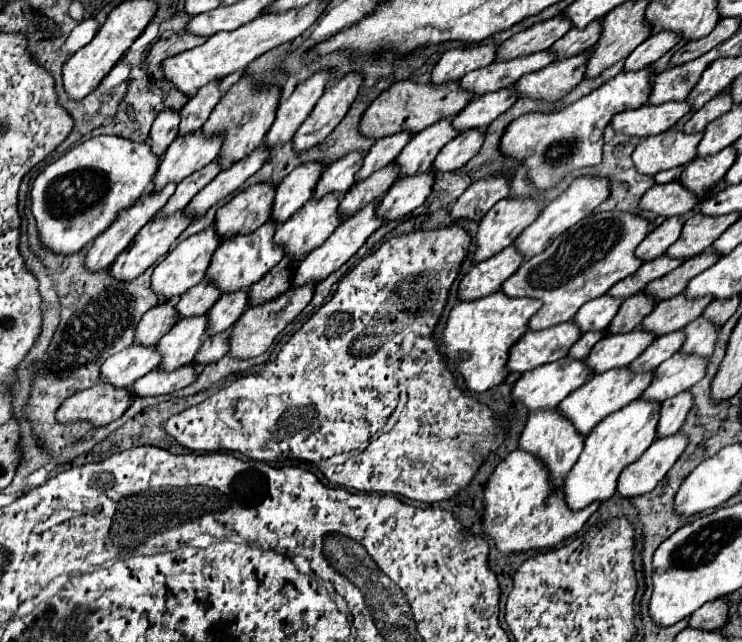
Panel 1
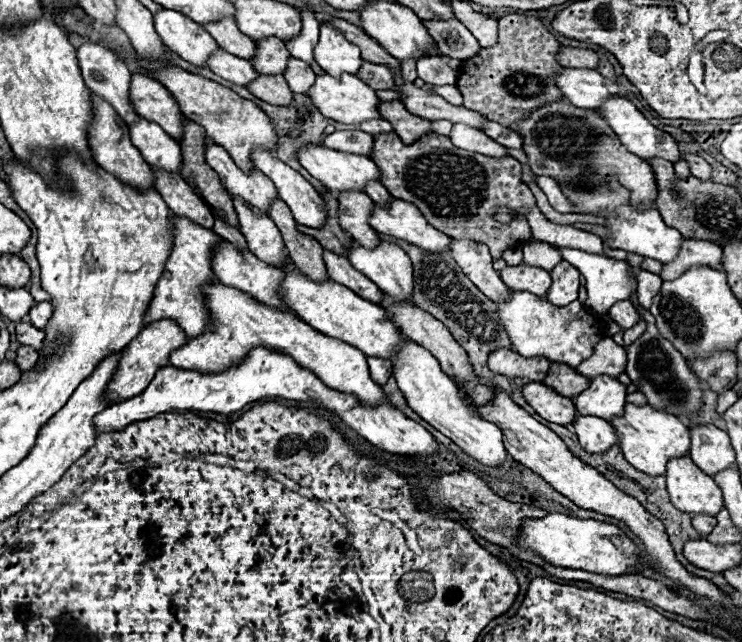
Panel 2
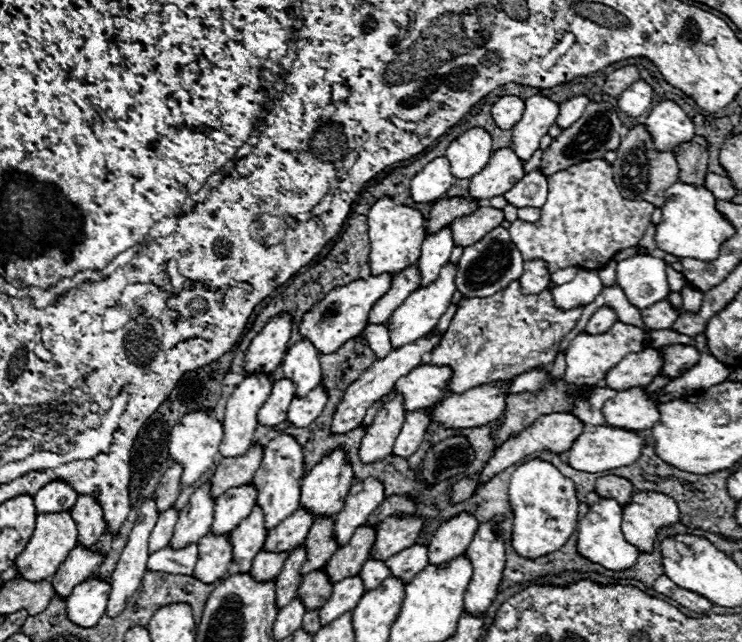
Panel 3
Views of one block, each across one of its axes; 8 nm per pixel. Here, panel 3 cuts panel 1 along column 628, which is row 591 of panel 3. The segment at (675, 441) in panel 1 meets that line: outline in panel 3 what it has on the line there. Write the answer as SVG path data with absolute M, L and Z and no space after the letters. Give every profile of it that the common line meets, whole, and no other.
M486 522L476 530L472 542L466 548L466 556L472 564L472 578L470 578L470 584L464 594L464 614L480 616L488 610L488 606L492 604L492 600L498 594L498 584L502 580L502 570L504 570L504 562L506 562L504 560L504 542L502 542L498 530L494 530L494 522Z

